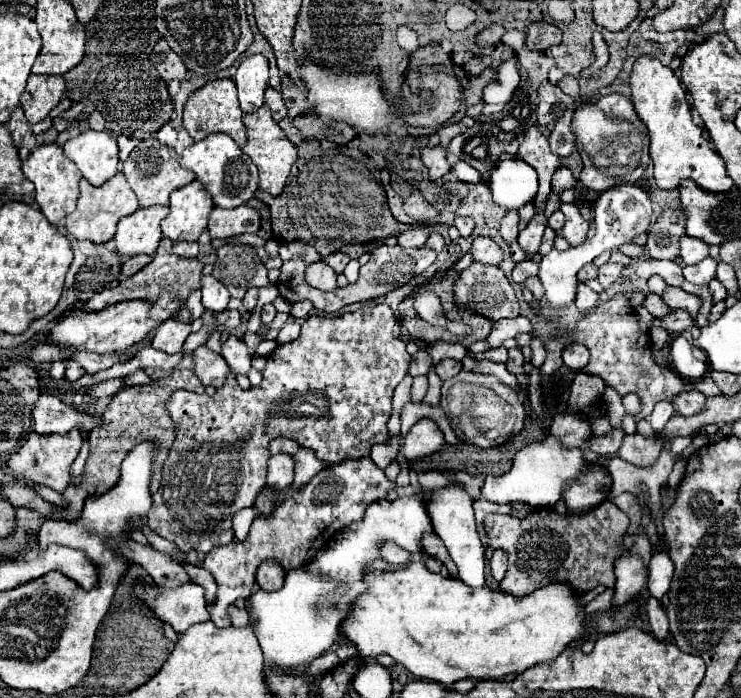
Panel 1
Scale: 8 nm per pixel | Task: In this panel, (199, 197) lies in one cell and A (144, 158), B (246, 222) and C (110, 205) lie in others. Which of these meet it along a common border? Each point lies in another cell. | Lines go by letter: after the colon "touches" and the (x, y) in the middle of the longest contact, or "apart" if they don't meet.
A: touches (176, 189)
B: touches (209, 217)
C: apart

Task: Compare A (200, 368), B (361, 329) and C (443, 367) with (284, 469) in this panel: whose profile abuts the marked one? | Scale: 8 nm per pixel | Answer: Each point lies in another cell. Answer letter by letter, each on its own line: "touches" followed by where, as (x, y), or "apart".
A: apart
B: touches (266, 469)
C: apart

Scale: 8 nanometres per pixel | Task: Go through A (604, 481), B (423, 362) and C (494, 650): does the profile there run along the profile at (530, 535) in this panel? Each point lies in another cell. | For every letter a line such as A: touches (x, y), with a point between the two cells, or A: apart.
A: touches (588, 511)
B: apart
C: touches (543, 587)

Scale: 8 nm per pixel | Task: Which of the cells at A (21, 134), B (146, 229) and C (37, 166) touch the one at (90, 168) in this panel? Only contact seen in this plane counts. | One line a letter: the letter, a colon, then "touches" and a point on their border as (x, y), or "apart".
A: apart
B: apart
C: touches (73, 162)

